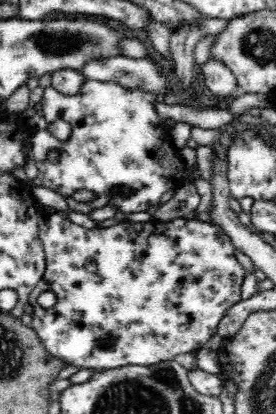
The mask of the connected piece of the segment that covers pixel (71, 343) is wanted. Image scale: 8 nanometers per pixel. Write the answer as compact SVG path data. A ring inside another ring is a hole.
M122 212L119 213L119 217L113 217L111 224L106 228L85 229L83 226L71 222L63 213L50 213L40 218L38 230L46 258L46 271L39 284L29 295L28 304L35 310L32 315L31 327L35 330L46 351L59 358L65 365L101 371L123 366L149 366L174 360L179 353L196 353L206 347L207 341L217 333L217 327L225 313L241 300L241 286L245 280L246 271L237 261L237 257L234 255L236 248L227 233L211 221L185 217L169 221L151 219L147 222L135 222L131 221L130 214ZM46 291L56 295L57 303L51 309L43 309L37 303L37 297Z

